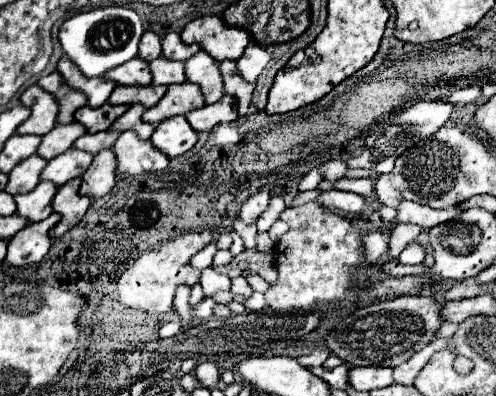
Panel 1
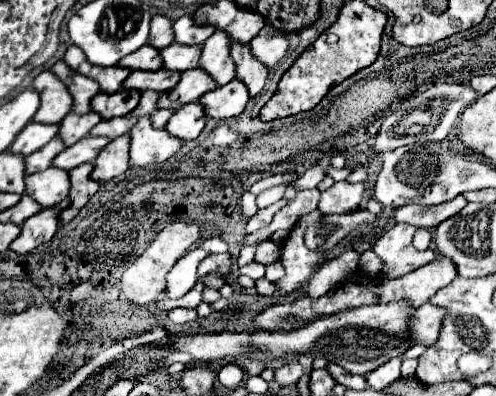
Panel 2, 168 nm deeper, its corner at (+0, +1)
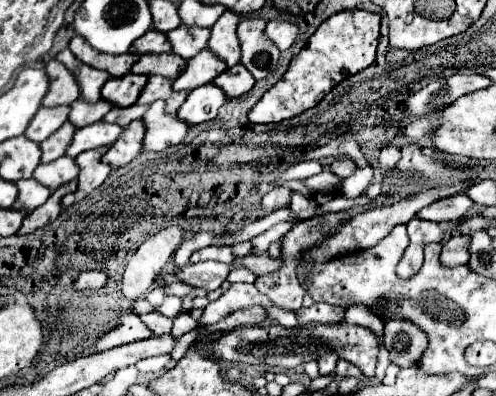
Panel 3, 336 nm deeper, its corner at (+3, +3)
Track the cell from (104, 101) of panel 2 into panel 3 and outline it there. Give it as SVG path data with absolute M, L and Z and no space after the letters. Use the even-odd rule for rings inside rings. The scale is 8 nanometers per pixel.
M127 73L119 79L109 79L101 89L101 99L115 107L129 107L137 101L141 89L145 87L147 77Z

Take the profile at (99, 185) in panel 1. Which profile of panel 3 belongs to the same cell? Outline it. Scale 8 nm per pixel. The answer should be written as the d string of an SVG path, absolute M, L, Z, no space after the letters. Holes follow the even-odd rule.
M141 121L129 123L129 125L123 129L123 133L119 135L119 139L117 139L117 141L109 147L109 151L103 155L103 161L105 161L107 165L111 165L113 169L131 163L131 161L141 153L143 133L145 133L145 125L141 125Z

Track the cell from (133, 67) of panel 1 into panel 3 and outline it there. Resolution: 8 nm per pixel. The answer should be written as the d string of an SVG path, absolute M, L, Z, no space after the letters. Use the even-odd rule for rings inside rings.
M149 31L145 33L145 37L141 37L141 41L133 43L133 49L129 49L129 53L135 55L147 55L147 53L169 53L171 45L167 41L167 37L163 33L157 31Z

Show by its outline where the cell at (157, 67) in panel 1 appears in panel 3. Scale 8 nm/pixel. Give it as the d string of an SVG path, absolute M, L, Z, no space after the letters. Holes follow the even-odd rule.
M179 25L177 29L173 29L173 33L167 33L167 39L175 55L183 59L191 59L207 47L209 33L211 29L187 29L185 25Z

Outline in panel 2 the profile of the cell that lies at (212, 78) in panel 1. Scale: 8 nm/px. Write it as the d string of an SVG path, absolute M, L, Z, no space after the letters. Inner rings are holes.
M216 29L216 33L204 43L200 67L208 71L218 85L226 85L236 77L236 65L230 57L230 39L224 31Z

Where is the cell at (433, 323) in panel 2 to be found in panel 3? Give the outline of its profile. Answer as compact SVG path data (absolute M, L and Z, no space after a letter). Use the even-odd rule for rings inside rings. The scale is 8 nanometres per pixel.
M391 319L385 323L383 345L387 347L391 361L399 367L417 365L427 349L427 335L409 319Z

